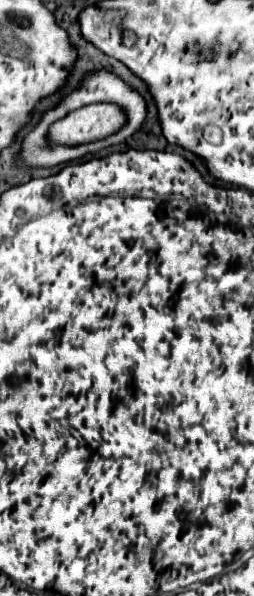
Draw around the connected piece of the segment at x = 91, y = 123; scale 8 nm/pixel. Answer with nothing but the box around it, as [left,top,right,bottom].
[46,103,128,147]

